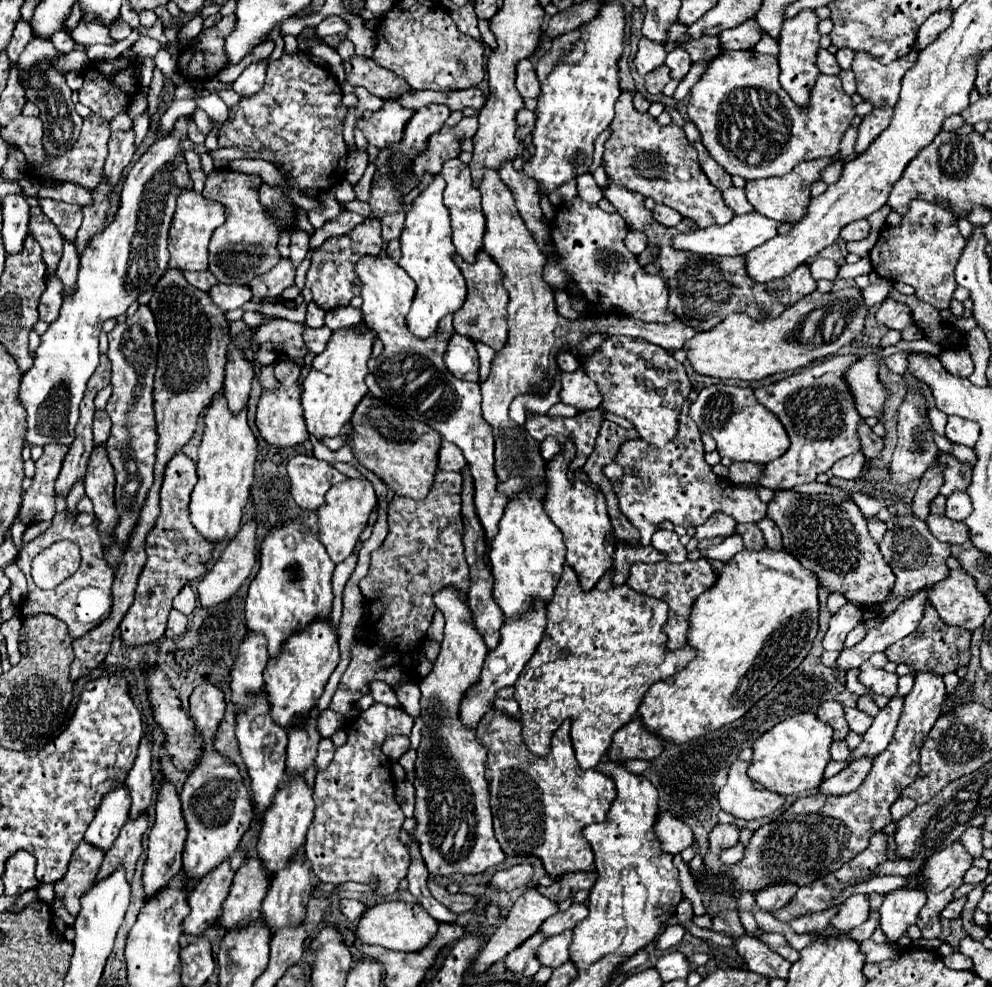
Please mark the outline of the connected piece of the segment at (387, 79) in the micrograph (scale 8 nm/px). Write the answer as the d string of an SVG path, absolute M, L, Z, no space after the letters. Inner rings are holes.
M352 56L342 64L346 72L346 82L350 86L362 86L378 98L386 100L410 90L408 84L404 84L404 80L396 78L394 72L388 72L382 66L378 66L372 58Z

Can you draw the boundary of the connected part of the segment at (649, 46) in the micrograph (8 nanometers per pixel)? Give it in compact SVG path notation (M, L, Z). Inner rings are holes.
M642 36L638 42L636 58L634 58L634 66L640 72L640 76L646 76L650 70L662 66L664 60L666 60L664 44L658 44L658 42Z

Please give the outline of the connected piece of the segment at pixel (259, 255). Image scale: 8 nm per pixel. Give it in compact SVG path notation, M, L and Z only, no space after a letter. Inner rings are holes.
M218 168L208 174L202 194L222 202L226 208L226 222L218 226L210 238L210 272L218 282L248 284L252 278L268 272L280 262L280 254L276 250L280 236L276 232L276 224L264 216L264 208L256 192L260 184L260 176L240 174L228 168Z

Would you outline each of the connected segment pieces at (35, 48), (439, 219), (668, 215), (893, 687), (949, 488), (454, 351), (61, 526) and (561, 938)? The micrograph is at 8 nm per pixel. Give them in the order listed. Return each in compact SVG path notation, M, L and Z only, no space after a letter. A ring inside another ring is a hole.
M34 38L18 58L20 76L24 74L24 68L28 68L28 64L36 64L36 60L40 60L40 56L52 56L52 52L54 52L54 44L44 44L44 40Z
M436 174L434 182L428 188L424 188L416 196L416 200L412 200L412 206L406 212L404 230L400 236L402 258L398 264L416 282L416 296L412 300L410 312L406 314L406 324L408 324L408 330L420 340L434 336L440 320L460 310L466 302L466 282L460 268L452 260L454 248L450 240L450 234L452 234L450 216L442 204L444 186L446 184L442 176Z
M656 204L652 212L654 212L654 218L656 218L660 224L664 224L664 226L676 226L676 224L682 220L680 212L676 212L676 210L672 210L672 208L664 206L664 204Z
M868 662L860 666L860 682L874 690L876 694L882 694L886 698L894 698L898 692L898 674L890 674L886 670L874 668Z
M942 452L938 456L938 462L946 464L946 472L944 472L944 484L940 488L940 494L948 496L954 490L966 490L970 480L972 480L972 468L968 464L958 462L952 454Z
M454 334L448 342L448 350L444 354L444 362L456 378L478 382L478 352L470 338L462 334Z
M60 512L52 519L51 526L38 538L34 538L26 548L22 548L16 564L20 566L20 570L24 572L24 576L28 578L28 594L26 598L22 600L22 606L20 606L20 614L26 618L30 614L38 614L38 612L46 612L46 614L52 614L52 616L58 616L60 620L64 620L68 624L68 630L70 630L70 636L72 638L80 638L84 636L88 630L92 630L94 626L98 626L102 622L102 618L106 618L106 614L110 612L110 606L112 606L112 582L114 582L114 572L112 568L108 568L106 560L104 560L104 554L102 554L102 540L100 540L100 534L94 526L79 527L75 524L78 512L74 514L76 516L70 516L70 512ZM59 540L72 540L80 546L80 552L82 552L82 564L78 568L78 572L74 576L68 578L68 584L60 584L56 586L54 590L50 592L38 592L34 588L34 582L32 582L32 576L30 576L30 562L34 558L34 554L38 554L38 550L44 550L53 543Z
M566 930L564 934L552 936L548 938L536 952L536 956L540 956L542 966L552 966L558 968L560 964L570 960L570 944L572 944L572 934L574 930Z

